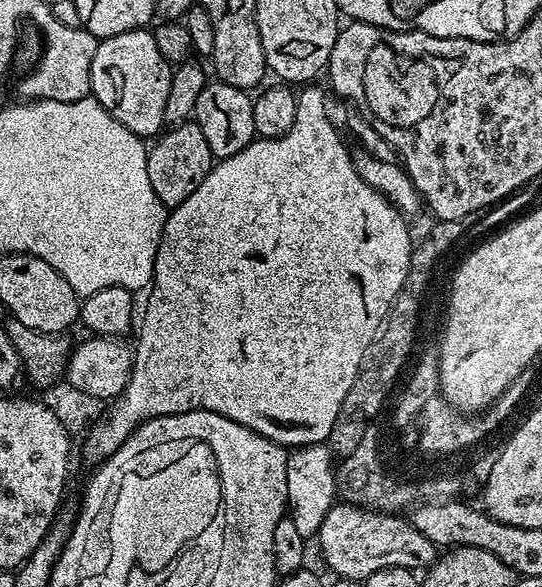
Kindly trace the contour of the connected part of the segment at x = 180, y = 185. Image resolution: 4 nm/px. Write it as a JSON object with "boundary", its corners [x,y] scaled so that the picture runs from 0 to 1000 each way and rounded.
{"boundary":[[[360,210],[306,218],[273,249],[271,259],[271,298],[279,305],[279,319],[308,353],[338,346],[338,339],[345,339],[345,332],[382,305],[397,279],[389,250],[382,250],[382,237],[375,237],[375,223],[367,223]]]}

